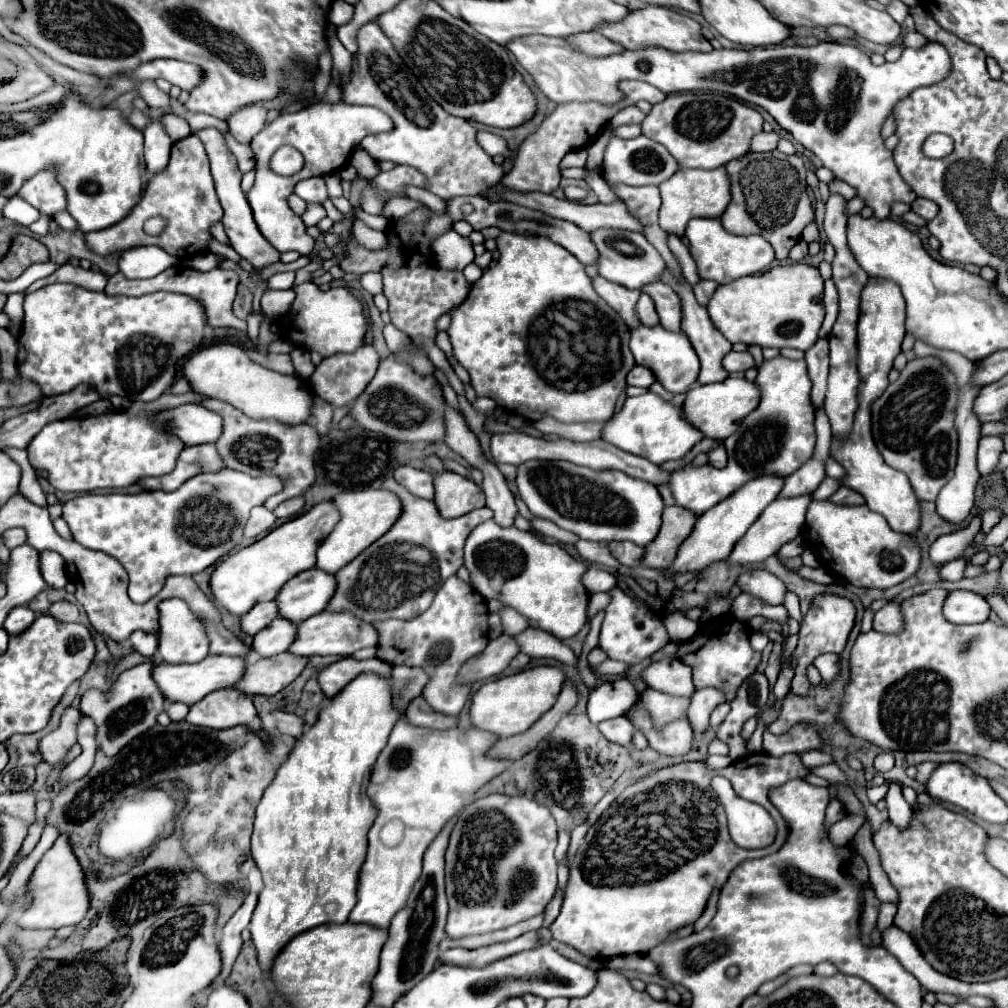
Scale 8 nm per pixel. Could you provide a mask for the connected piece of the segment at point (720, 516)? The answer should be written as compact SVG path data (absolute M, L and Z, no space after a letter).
M774 474L748 480L734 494L730 494L726 500L722 500L720 504L716 504L714 508L710 508L708 512L704 512L698 518L692 534L680 546L680 552L676 556L676 564L672 564L672 568L666 568L666 570L670 574L688 572L688 570L704 570L712 562L726 560L730 556L734 544L746 534L746 530L756 522L756 518L764 512L764 508L772 500L776 500L776 496L782 490L782 486L784 486L784 478L782 476L774 476Z

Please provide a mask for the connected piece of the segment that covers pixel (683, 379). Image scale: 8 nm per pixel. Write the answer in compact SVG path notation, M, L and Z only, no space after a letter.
M640 324L632 330L630 350L636 358L636 364L650 368L656 374L656 380L662 382L662 386L666 390L670 390L672 394L688 392L690 384L696 382L696 378L698 378L698 370L700 370L698 356L688 340L688 336L682 332L670 332L670 330L662 328L660 324L658 326Z

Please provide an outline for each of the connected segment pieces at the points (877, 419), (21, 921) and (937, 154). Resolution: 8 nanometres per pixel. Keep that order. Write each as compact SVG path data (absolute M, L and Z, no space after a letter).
M934 356L912 358L900 372L896 382L890 382L882 396L872 402L872 436L884 458L884 462L904 472L914 488L918 500L936 500L938 492L954 476L958 456L958 432L954 426L954 412L958 402L958 384L950 368Z
M60 836L56 844L42 856L30 882L30 892L34 894L34 904L20 914L16 924L20 928L62 928L80 924L90 910L90 892L86 886L86 874L72 850L70 836Z
M941 133L932 134L923 144L922 150L929 158L943 158L953 151L952 139Z

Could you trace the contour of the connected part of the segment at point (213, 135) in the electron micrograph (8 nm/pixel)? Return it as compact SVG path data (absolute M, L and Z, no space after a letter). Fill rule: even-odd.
M204 128L204 130L198 132L198 138L204 142L206 152L208 152L208 158L210 158L212 176L214 176L214 182L216 182L216 192L218 192L218 198L220 198L222 208L224 208L224 228L226 228L230 246L240 254L240 258L246 258L256 268L268 266L272 262L278 262L280 260L280 252L260 234L258 226L256 226L256 222L252 218L250 204L248 204L248 200L246 200L246 196L244 196L244 192L240 188L242 172L238 170L236 158L230 152L230 148L226 146L226 140L224 140L222 132L218 132L216 128Z

